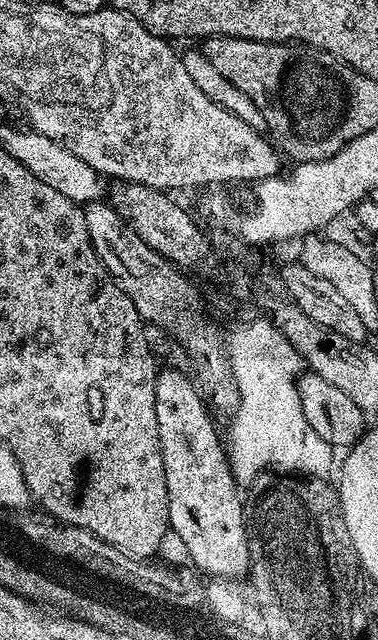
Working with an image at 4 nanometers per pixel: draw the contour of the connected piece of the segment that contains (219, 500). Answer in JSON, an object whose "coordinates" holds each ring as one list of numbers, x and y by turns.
{"coordinates":[[161,369,156,376,156,415,162,460,166,468,168,524,173,535,180,537,188,558,213,579,239,579,248,573,248,541,244,527,244,502,236,495,238,483,228,463,228,451,222,434,212,423,209,407,200,399,196,386,180,370]]}

